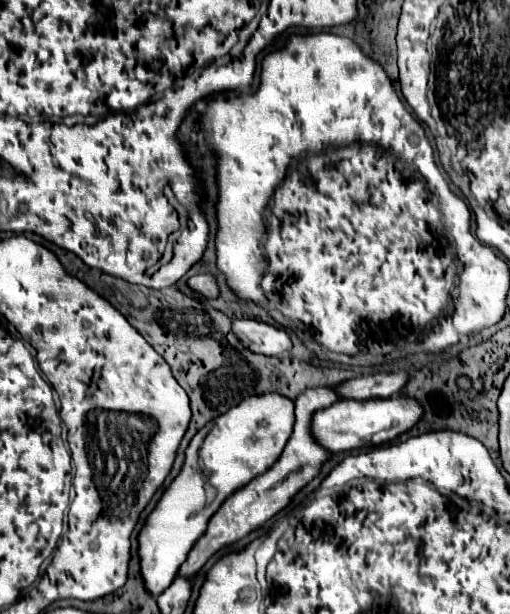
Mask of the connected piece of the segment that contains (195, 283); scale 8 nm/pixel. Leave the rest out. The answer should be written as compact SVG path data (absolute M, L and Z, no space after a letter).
M210 274L192 276L186 284L188 284L194 292L202 294L204 298L216 298L216 296L218 296L218 286L216 286L216 280L214 280Z

